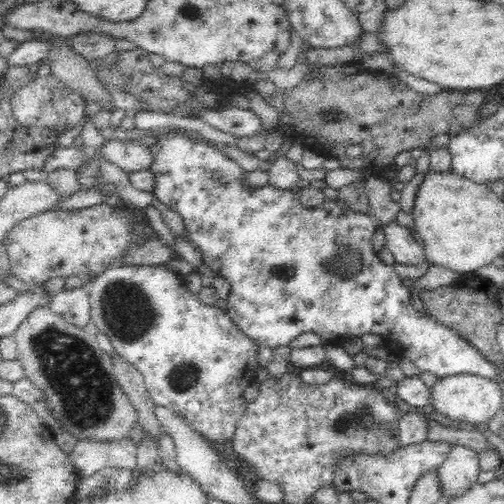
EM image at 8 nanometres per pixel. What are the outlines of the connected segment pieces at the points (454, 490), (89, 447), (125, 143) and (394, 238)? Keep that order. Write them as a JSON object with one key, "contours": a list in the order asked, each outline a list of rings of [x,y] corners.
{"contours":[[[[458,444],[451,446],[450,456],[438,468],[442,496],[451,500],[464,495],[477,482],[480,474],[479,455],[468,446]]],[[[90,437],[73,439],[69,460],[78,475],[88,478],[104,468],[137,469],[137,446],[132,439],[96,441]]],[[[108,137],[100,152],[103,158],[119,166],[126,173],[146,170],[154,162],[152,149],[148,145],[136,144],[136,141],[131,140]]],[[[391,220],[382,227],[382,232],[386,240],[385,247],[398,264],[421,265],[427,260],[423,246],[412,237],[406,226]]]]}

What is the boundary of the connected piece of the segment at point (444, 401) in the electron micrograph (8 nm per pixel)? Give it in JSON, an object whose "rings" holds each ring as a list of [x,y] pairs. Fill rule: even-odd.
{"rings":[[[458,374],[439,378],[431,388],[431,404],[436,412],[448,416],[454,422],[464,421],[474,425],[486,425],[503,407],[501,388],[496,381],[482,376]]]}

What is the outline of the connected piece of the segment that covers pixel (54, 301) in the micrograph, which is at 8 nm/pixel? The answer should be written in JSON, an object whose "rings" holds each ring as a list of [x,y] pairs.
{"rings":[[[86,287],[66,288],[50,295],[48,307],[66,323],[85,328],[91,321],[89,294]]]}

